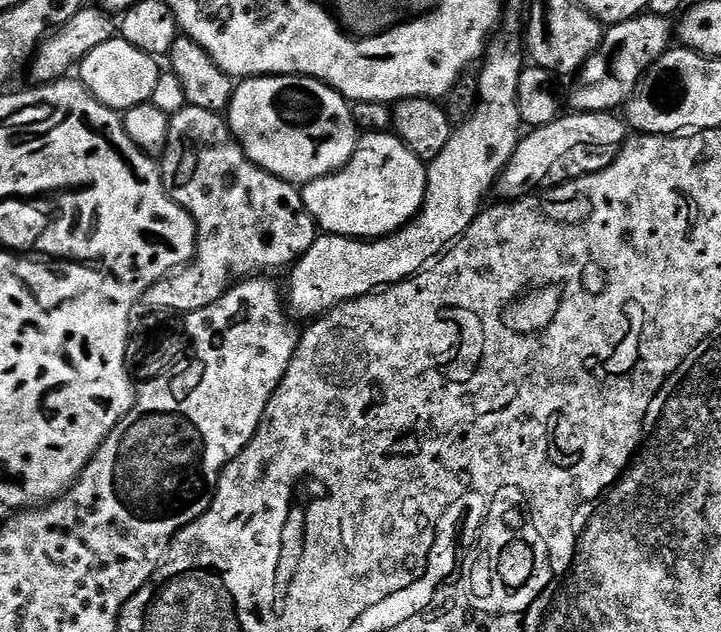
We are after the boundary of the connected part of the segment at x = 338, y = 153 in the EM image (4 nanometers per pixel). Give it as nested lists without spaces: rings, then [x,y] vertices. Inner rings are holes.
[[[254,76],[241,79],[232,89],[232,101],[228,103],[226,119],[241,150],[258,167],[271,176],[297,186],[344,168],[356,152],[358,129],[352,117],[352,104],[330,85],[309,76]]]

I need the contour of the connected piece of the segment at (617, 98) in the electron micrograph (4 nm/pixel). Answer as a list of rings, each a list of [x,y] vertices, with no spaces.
[[[641,14],[635,20],[611,25],[604,33],[600,49],[580,68],[572,88],[572,112],[606,112],[627,105],[633,92],[652,65],[668,51],[674,40],[674,28],[663,16]]]

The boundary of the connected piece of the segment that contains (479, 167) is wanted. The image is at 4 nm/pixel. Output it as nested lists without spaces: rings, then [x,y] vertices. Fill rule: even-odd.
[[[502,32],[489,39],[484,49],[479,65],[480,85],[476,88],[480,101],[472,117],[453,131],[450,142],[442,146],[442,154],[427,165],[428,185],[420,213],[392,235],[374,240],[317,235],[310,250],[306,250],[306,254],[290,268],[292,277],[288,280],[288,292],[286,288],[286,304],[293,317],[301,316],[304,322],[308,322],[347,300],[370,296],[377,290],[411,280],[455,244],[475,222],[482,211],[480,203],[484,195],[491,188],[493,191],[500,173],[522,139],[518,82],[526,67],[526,56],[517,33],[515,36],[512,32]]]

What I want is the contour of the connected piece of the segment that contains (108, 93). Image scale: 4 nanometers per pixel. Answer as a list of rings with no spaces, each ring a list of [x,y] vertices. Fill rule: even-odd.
[[[113,38],[102,42],[102,46],[94,46],[94,50],[80,61],[78,79],[94,98],[98,98],[98,102],[102,102],[102,106],[123,114],[134,106],[151,101],[162,75],[162,68],[156,64],[159,64],[157,57],[138,50],[138,46],[130,46],[130,42]]]

